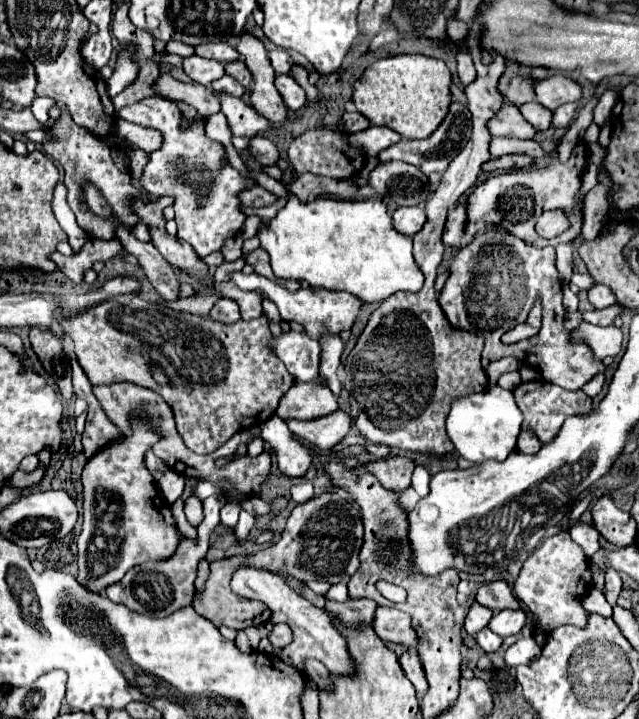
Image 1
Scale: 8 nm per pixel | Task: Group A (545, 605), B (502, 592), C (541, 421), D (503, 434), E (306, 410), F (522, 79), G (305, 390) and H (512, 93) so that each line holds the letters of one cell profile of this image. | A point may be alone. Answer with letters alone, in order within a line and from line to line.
A
B
C
D
E G
F H

